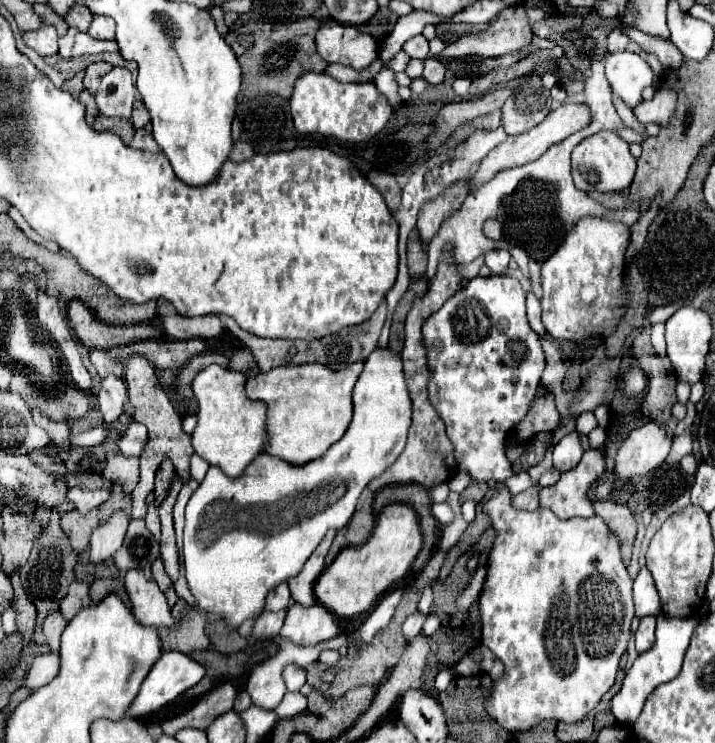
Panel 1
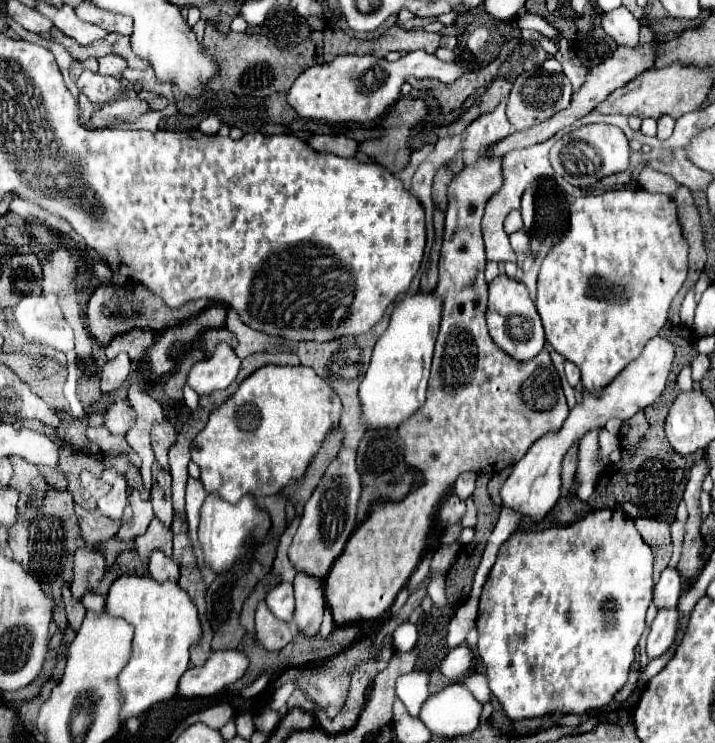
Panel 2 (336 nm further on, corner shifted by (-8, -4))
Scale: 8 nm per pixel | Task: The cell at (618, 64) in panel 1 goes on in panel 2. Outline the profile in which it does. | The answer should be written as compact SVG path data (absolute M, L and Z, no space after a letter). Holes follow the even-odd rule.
M624 6L602 14L602 28L610 34L618 46L638 46L640 22Z

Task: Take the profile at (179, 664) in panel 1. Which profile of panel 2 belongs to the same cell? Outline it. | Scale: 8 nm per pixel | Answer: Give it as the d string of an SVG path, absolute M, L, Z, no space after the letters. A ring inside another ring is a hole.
M218 650L204 666L190 666L180 678L178 694L186 698L208 698L220 694L226 686L240 680L250 660L240 650Z

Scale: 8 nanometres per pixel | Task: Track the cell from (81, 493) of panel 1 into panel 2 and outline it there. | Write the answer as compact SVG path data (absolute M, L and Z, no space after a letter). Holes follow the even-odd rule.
M106 468L102 472L102 480L110 486L110 492L98 500L98 510L106 514L112 520L120 520L122 512L128 504L128 492L126 492L126 480L122 474L118 474L114 468Z

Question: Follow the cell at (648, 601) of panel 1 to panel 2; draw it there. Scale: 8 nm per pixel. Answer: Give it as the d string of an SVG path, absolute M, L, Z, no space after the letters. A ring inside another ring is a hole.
M666 568L654 588L654 602L658 608L676 608L682 594L682 578L676 568Z

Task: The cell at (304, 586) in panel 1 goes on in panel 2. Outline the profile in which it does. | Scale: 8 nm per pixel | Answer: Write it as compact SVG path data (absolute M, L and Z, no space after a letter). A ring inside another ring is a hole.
M342 448L326 468L322 480L304 506L300 526L290 544L290 562L296 570L316 578L326 578L334 560L344 550L350 534L356 528L356 504L360 498L360 474L356 468L356 450Z

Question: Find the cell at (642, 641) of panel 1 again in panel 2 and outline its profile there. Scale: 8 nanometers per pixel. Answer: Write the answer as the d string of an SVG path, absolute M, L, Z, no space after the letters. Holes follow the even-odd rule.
M658 610L652 626L650 626L650 636L648 636L648 660L654 660L662 656L674 642L678 628L678 610Z

